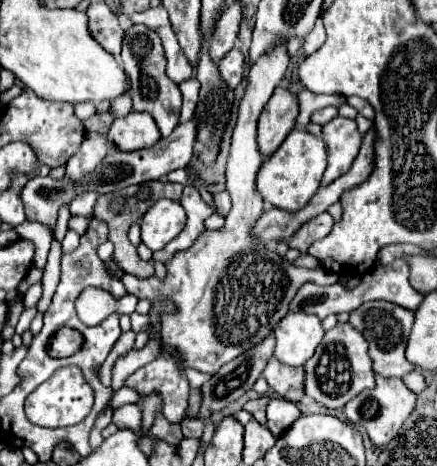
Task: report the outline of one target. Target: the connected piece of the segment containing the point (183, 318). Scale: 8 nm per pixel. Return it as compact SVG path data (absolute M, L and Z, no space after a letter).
M281 43L275 47L275 51L269 51L251 67L249 85L239 105L237 125L231 135L225 177L233 207L225 217L223 229L205 231L187 251L175 253L173 259L165 263L165 279L155 275L147 279L127 273L121 275L127 293L145 297L149 301L155 301L163 295L177 305L177 315L163 315L161 319L161 353L175 357L181 371L193 367L203 373L217 373L221 365L255 347L269 335L271 329L277 327L279 319L287 315L289 301L303 283L315 281L319 285L333 285L339 281L339 275L325 271L323 267L311 271L293 267L289 263L285 265L285 261L273 249L251 239L251 227L263 211L263 199L255 191L255 175L263 163L257 147L257 119L269 101L269 95L281 81L287 65L289 55Z

